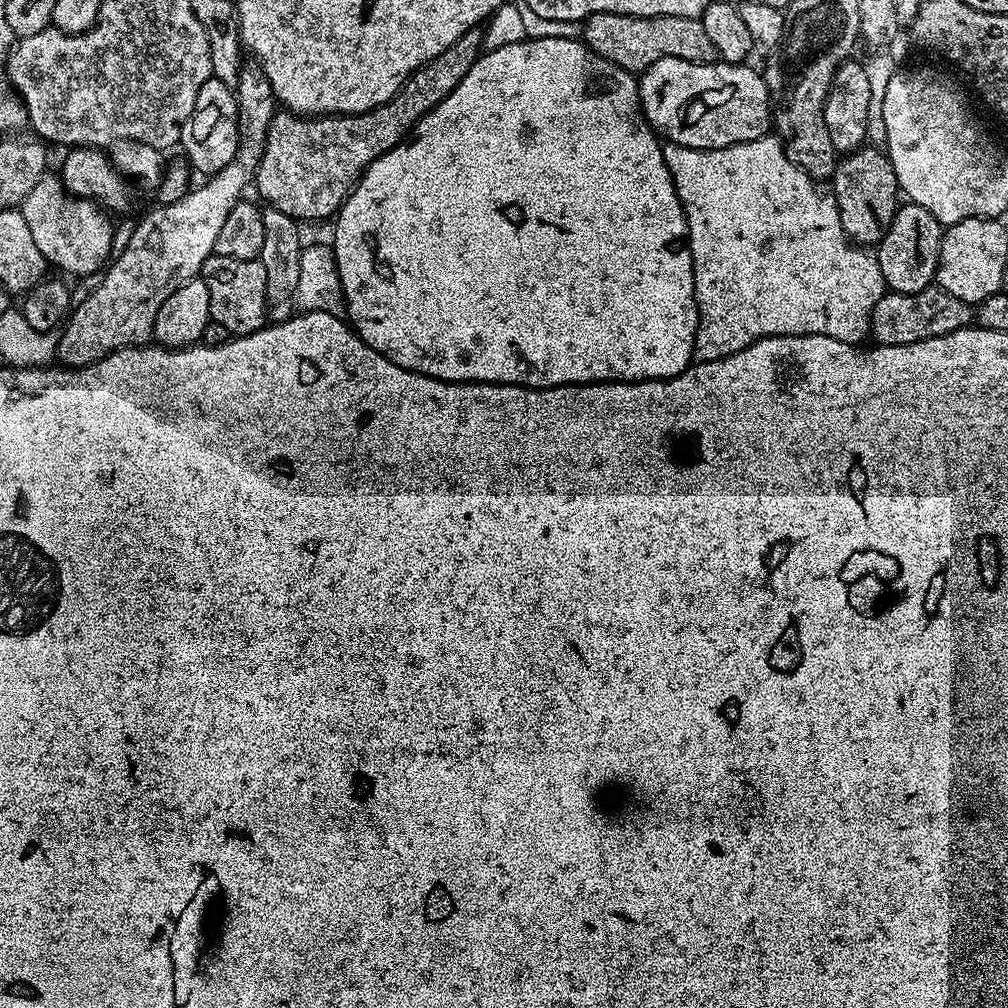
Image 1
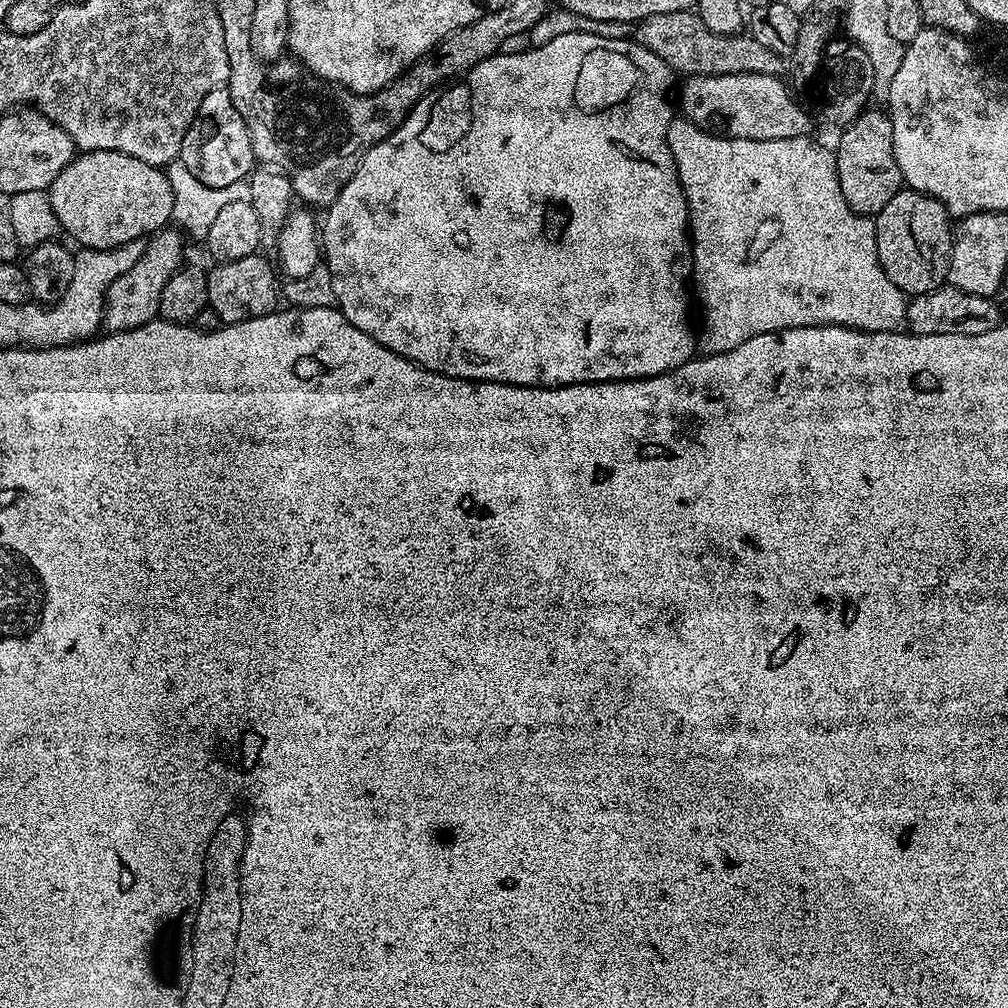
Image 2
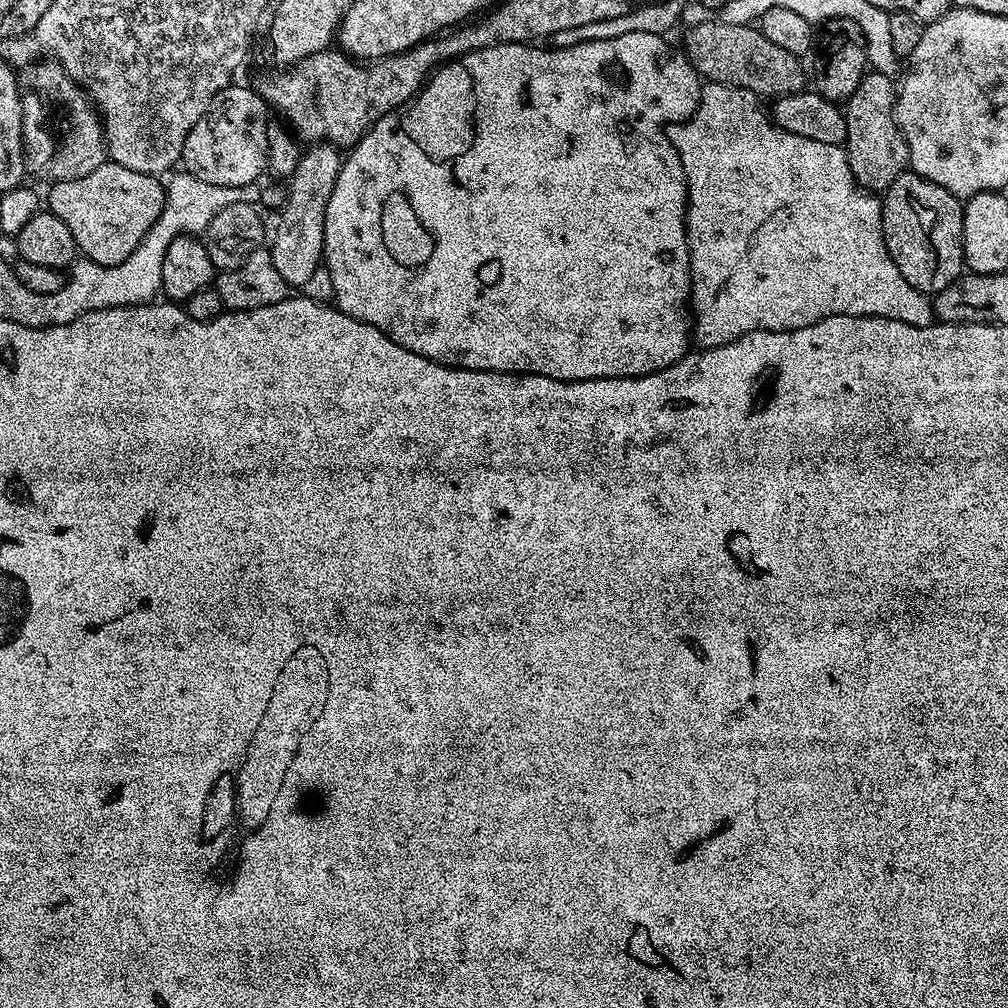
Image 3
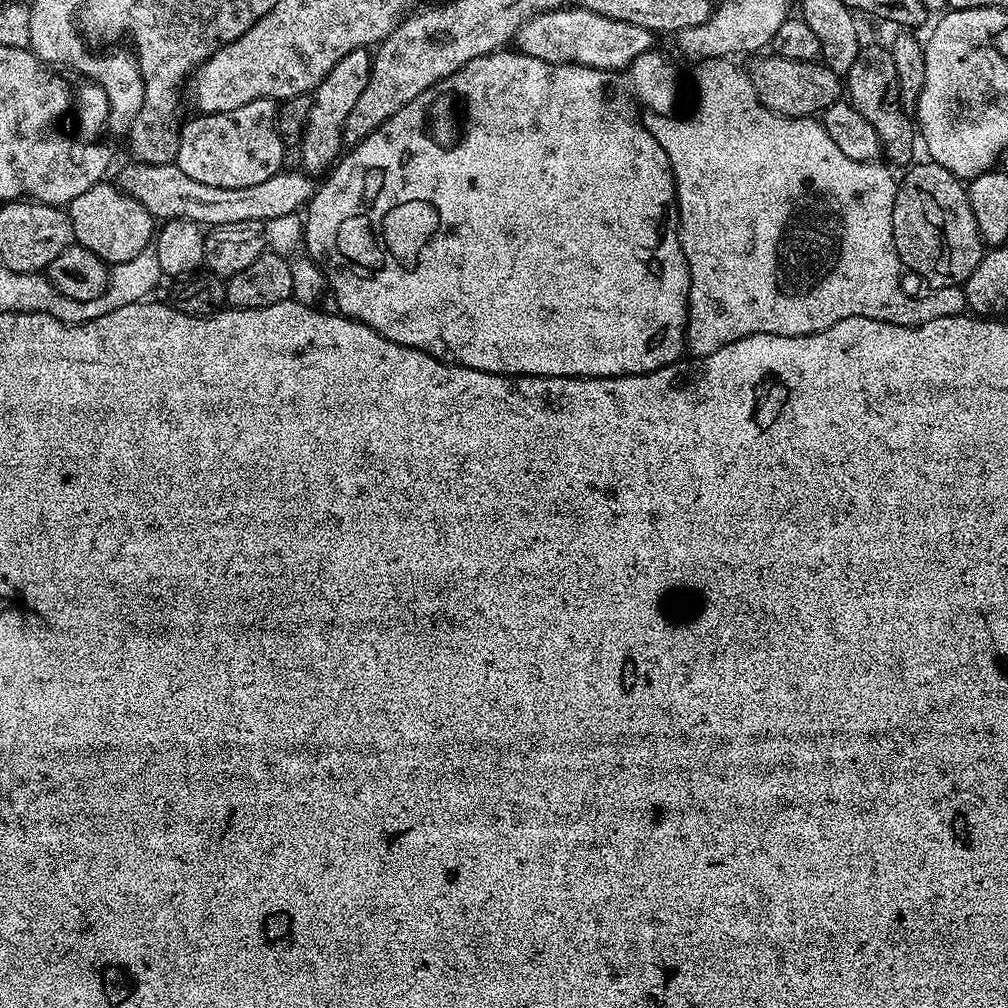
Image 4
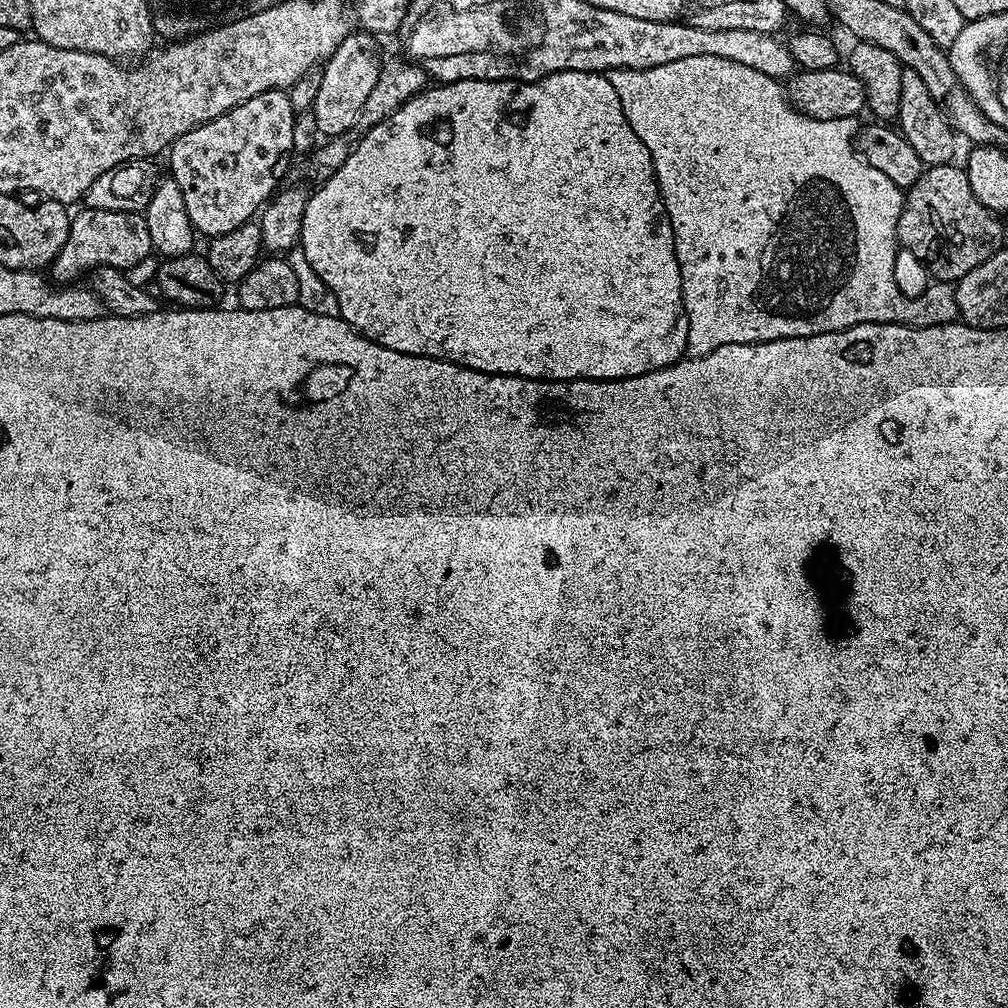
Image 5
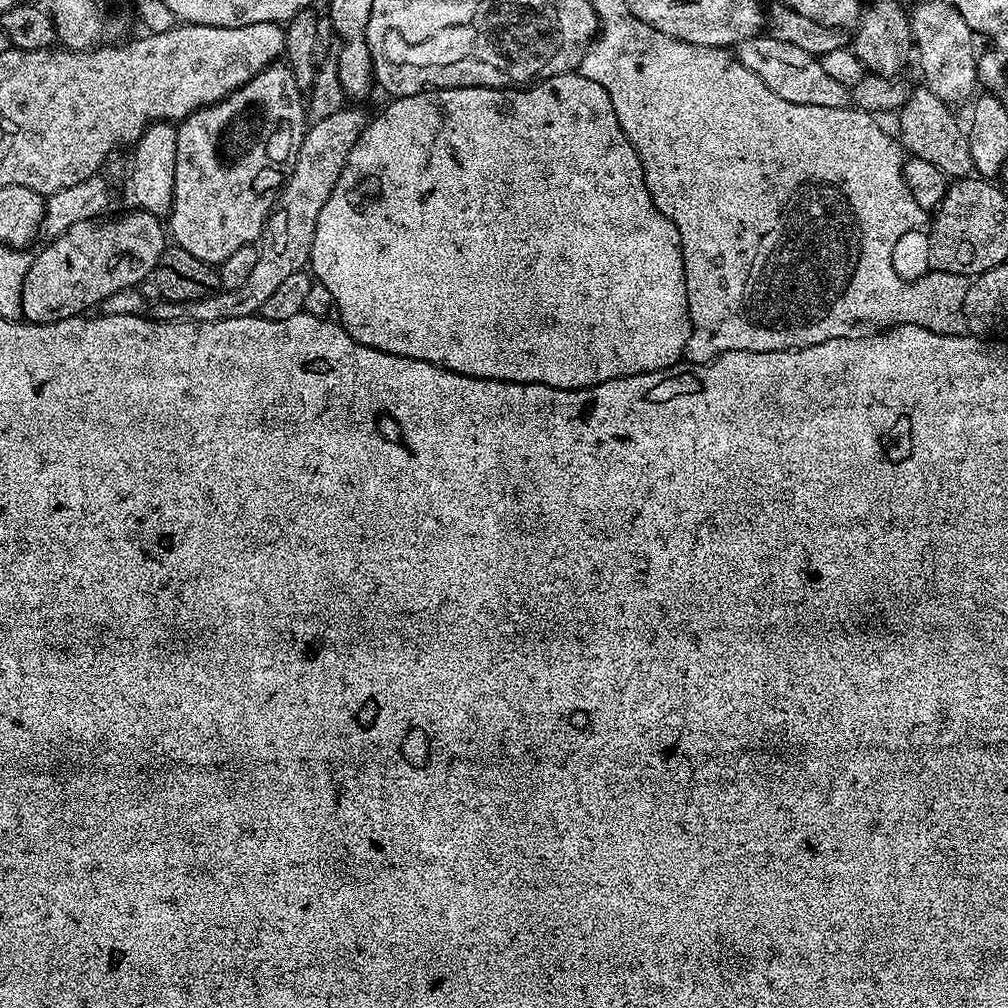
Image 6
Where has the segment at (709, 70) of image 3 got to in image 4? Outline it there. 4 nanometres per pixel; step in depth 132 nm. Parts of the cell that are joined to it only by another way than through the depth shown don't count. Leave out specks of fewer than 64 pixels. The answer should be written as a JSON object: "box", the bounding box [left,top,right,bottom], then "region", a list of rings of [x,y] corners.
{"box":[747,54,841,118],"region":[[[764,54],[760,57],[761,60],[754,61],[752,68],[747,69],[747,74],[752,79],[756,97],[777,116],[812,118],[841,99],[841,77],[822,62],[794,62],[790,58],[782,58],[775,54]]]}

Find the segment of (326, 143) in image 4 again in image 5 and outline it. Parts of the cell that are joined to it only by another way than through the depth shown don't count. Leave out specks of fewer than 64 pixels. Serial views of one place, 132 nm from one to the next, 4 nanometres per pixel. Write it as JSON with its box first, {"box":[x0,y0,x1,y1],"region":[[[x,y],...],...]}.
{"box":[310,30,384,138],"region":[[[358,30],[342,40],[328,61],[323,64],[322,81],[317,97],[314,98],[310,111],[312,112],[319,135],[326,138],[340,136],[351,131],[356,123],[358,110],[366,97],[374,90],[384,60],[371,33]]]}

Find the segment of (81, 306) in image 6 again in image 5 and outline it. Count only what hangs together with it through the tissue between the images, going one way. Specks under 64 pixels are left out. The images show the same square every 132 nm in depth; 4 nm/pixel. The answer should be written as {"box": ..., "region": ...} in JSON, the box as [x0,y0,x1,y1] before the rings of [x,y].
{"box":[50,207,154,286],"region":[[[81,207],[80,213],[71,217],[72,225],[68,231],[66,238],[66,246],[62,246],[62,250],[56,255],[56,260],[50,265],[51,279],[57,285],[68,286],[76,280],[80,275],[87,273],[94,268],[102,266],[110,266],[127,270],[133,268],[138,262],[149,259],[153,255],[154,249],[150,242],[150,230],[146,230],[146,222],[143,215],[138,212],[119,212],[118,210],[94,210],[93,208]]]}

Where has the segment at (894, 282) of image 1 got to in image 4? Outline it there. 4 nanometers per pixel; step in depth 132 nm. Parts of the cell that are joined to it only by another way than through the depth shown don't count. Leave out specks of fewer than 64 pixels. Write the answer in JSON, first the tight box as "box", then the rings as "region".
{"box":[894,163,986,290],"region":[[[913,163],[896,185],[894,246],[901,265],[921,276],[932,287],[929,289],[947,290],[963,286],[970,274],[974,274],[974,266],[978,266],[984,257],[986,245],[980,237],[978,222],[974,222],[974,210],[970,210],[965,181],[942,166],[923,163]]]}

